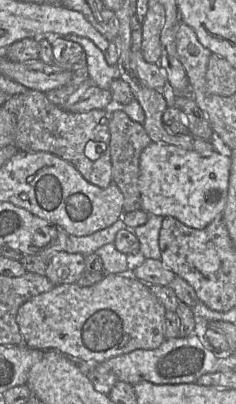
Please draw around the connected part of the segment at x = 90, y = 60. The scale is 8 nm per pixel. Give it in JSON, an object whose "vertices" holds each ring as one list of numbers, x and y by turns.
{"vertices":[[42,34,36,36,35,40,47,39,52,43,54,39,64,38,65,40,73,41,82,46,86,53,87,72,89,80,78,86,76,95,82,95,89,87,97,86,101,89,110,90,110,84,113,80,120,78,120,73,116,66,110,66,102,52,91,40,76,34,68,34,65,36,56,34]]}

